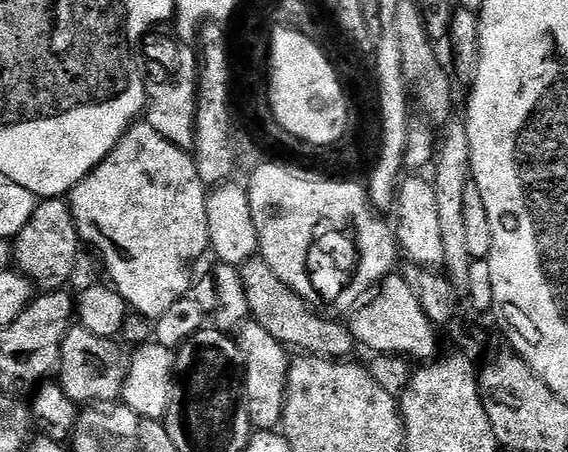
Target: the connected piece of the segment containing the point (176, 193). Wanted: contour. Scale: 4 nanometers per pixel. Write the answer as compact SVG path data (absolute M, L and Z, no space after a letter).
M139 120L122 135L122 139L115 144L112 152L103 160L97 168L88 176L84 176L84 180L80 180L74 185L73 190L68 195L70 211L74 217L74 223L78 229L79 239L83 243L86 242L102 257L102 262L106 265L106 270L110 273L109 281L112 283L118 295L126 301L127 307L131 311L134 310L138 314L143 314L149 320L157 320L160 316L164 316L168 312L168 308L172 308L172 304L176 304L176 300L187 297L192 285L192 277L190 278L190 265L210 250L210 233L208 232L208 208L206 200L208 197L208 188L200 180L200 172L196 172L196 164L194 163L193 153L187 152L172 144L168 140L164 140L164 136L160 136L160 132L156 132L156 128L150 126L149 121Z

